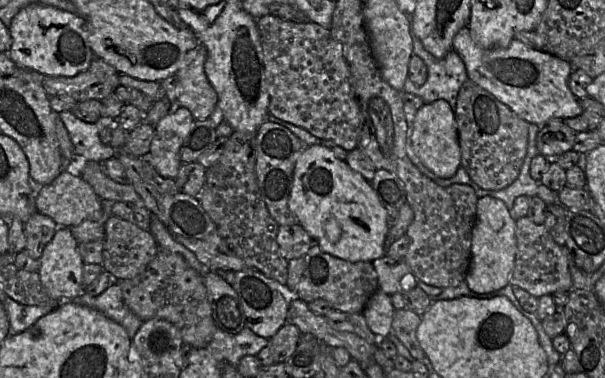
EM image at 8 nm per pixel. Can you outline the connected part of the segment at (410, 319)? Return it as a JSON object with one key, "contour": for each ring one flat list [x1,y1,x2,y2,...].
{"contour":[[403,308,395,310,392,320,392,333,398,337,412,357,419,361,422,361,425,357,425,353,416,337,421,317,413,311]]}

